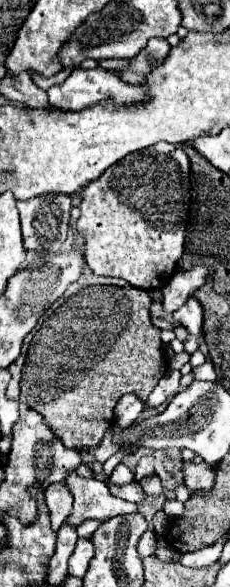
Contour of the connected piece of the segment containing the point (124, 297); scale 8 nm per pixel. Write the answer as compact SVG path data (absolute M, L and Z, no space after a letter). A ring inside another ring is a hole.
M89 286L81 292L77 292L75 296L67 298L53 314L51 314L51 328L59 328L61 330L61 356L57 356L57 362L61 358L61 372L59 372L59 382L71 382L69 390L61 390L61 394L57 394L57 398L45 398L45 402L37 402L37 398L29 398L29 394L21 394L21 398L25 398L25 402L29 402L29 408L33 408L35 412L39 412L43 416L43 420L49 424L49 428L57 434L57 438L71 450L81 450L81 448L97 448L103 440L103 436L107 434L107 430L111 428L113 424L113 408L115 404L119 402L119 398L123 394L135 394L139 396L141 400L145 400L153 388L157 386L157 382L165 376L167 372L167 360L165 360L165 352L163 352L163 342L161 342L161 330L157 326L151 324L151 318L149 318L149 306L151 306L151 298L149 298L149 292L141 290L141 288L119 288L119 286ZM89 362L93 362L93 366L85 366Z

